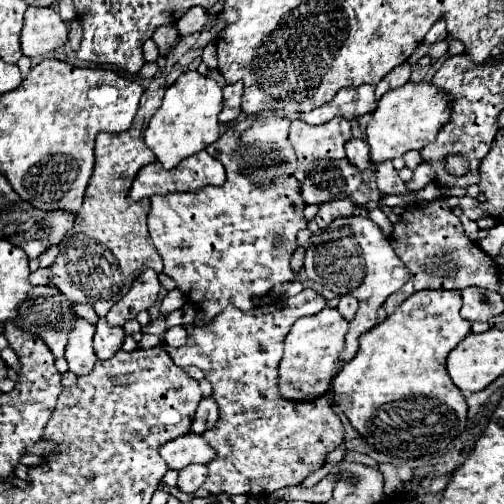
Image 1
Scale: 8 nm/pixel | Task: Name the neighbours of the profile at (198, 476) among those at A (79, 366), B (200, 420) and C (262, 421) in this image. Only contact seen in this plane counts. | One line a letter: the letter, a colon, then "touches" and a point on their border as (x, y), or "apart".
A: apart
B: apart
C: touches (207, 475)

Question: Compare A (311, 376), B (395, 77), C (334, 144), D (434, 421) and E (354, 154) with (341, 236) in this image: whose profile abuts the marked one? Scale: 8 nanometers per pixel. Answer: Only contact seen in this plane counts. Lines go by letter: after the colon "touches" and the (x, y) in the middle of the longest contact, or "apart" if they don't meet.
A: touches (344, 343)
B: apart
C: apart
D: touches (358, 342)
E: apart

